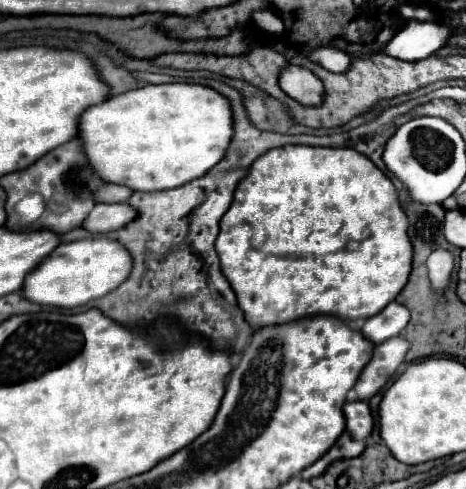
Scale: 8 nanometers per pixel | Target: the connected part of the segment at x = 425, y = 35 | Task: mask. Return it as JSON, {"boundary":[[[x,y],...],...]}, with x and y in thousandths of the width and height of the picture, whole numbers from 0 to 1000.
{"boundary":[[[871,41],[869,53],[820,94],[820,110],[880,127],[910,123],[957,90],[961,70],[966,57],[944,45]]]}

